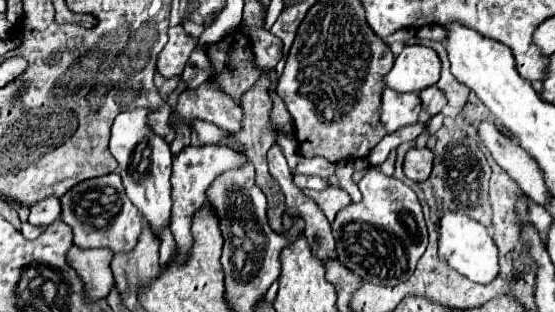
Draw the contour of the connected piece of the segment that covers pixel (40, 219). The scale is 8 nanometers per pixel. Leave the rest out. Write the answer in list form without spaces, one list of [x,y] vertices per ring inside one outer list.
[[[46,197],[30,207],[28,221],[32,225],[50,225],[60,217],[60,199],[58,197]]]

